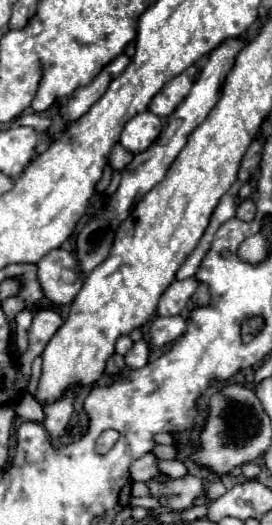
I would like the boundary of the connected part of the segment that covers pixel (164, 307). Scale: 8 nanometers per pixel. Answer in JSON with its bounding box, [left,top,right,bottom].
[158,277,198,317]

